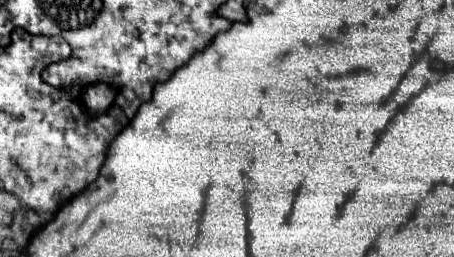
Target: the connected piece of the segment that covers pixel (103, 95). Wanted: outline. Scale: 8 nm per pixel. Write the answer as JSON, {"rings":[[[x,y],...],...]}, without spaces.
{"rings":[[[101,83],[101,85],[89,85],[85,91],[83,91],[83,103],[87,105],[87,109],[93,113],[93,115],[99,115],[103,111],[107,111],[113,101],[117,97],[117,89]]]}

